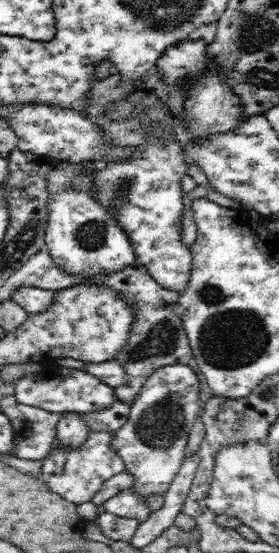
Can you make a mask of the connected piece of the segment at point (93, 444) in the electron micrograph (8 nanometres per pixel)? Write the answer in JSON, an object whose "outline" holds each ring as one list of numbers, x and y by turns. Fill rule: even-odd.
{"outline":[[90,431,87,441,77,450,65,450,53,441,52,449,42,465,42,480,48,488,63,499,77,505,92,501,92,497,101,489,104,481,125,471,125,464,111,448,111,431]]}

